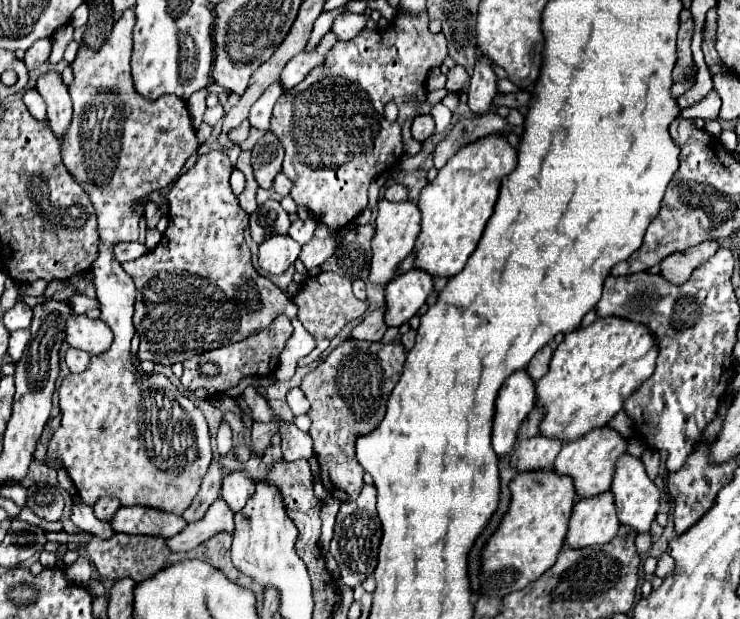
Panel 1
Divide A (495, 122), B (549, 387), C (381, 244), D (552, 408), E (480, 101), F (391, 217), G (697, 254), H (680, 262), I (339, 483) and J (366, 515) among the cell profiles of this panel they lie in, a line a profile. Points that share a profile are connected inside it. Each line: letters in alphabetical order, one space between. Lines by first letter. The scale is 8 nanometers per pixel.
A
B D
C F
E
G H
I
J

